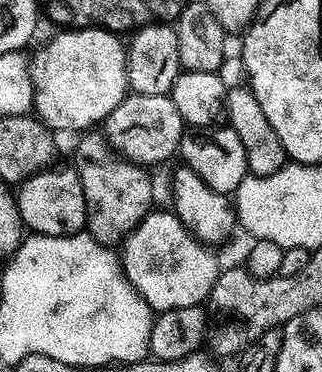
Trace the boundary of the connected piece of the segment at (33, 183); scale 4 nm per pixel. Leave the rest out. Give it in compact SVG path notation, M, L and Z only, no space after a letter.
M72 165L65 166L62 170L53 169L40 170L16 187L21 225L26 231L47 236L82 233L85 230L83 184Z

